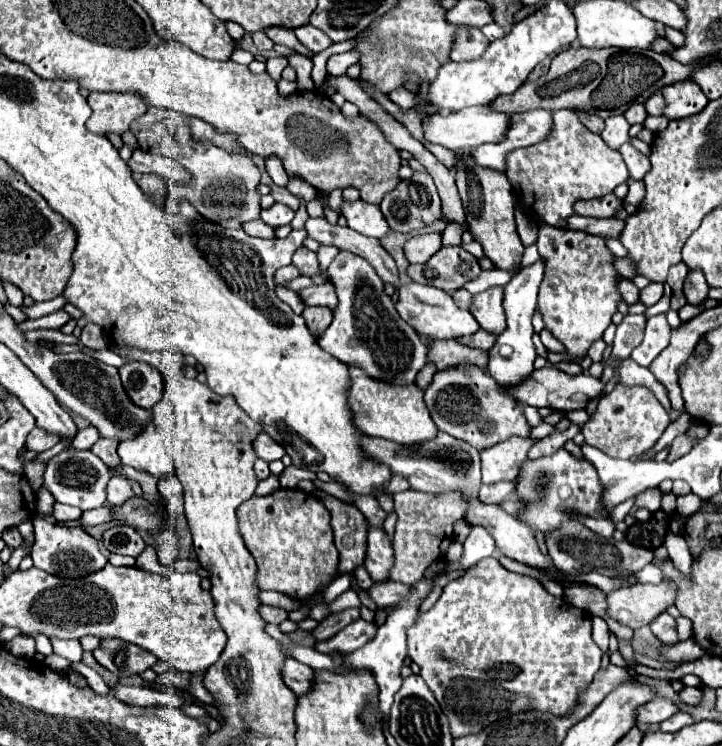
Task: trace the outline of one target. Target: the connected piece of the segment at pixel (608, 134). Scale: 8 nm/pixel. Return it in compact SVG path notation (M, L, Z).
M611 116L605 120L605 130L601 132L601 138L605 144L609 144L613 150L619 150L621 144L629 142L629 122L623 116Z

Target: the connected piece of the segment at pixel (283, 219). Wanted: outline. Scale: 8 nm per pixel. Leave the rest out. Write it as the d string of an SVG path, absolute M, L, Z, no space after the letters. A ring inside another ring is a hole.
M273 204L271 208L267 208L267 210L263 210L263 220L265 220L265 224L269 224L269 226L283 226L283 224L291 224L291 220L293 220L293 216L295 216L295 212L289 208L289 206L285 206L285 204Z

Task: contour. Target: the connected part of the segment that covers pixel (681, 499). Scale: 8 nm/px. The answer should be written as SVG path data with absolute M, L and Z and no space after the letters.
M692 492L677 497L676 511L681 514L681 516L685 516L685 518L691 516L691 514L695 514L699 508L701 508L701 498L695 496Z

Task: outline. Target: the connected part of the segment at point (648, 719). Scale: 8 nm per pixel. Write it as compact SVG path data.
M653 698L651 702L637 708L637 726L639 724L659 724L671 718L679 708L667 698Z

